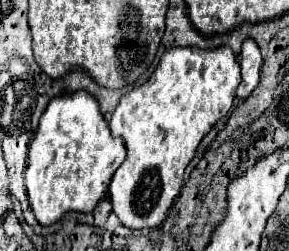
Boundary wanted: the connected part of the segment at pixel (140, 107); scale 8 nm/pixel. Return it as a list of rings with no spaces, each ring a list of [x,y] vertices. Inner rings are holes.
[[[220,46],[214,50],[170,48],[160,58],[160,64],[150,80],[144,86],[124,94],[124,98],[120,100],[108,122],[110,130],[118,138],[122,138],[128,148],[128,158],[116,170],[108,190],[112,210],[122,222],[122,226],[130,230],[142,230],[142,228],[156,228],[162,224],[174,198],[180,194],[186,166],[192,162],[202,138],[212,130],[212,126],[220,118],[224,118],[230,112],[240,82],[242,82],[240,64],[228,46]]]

